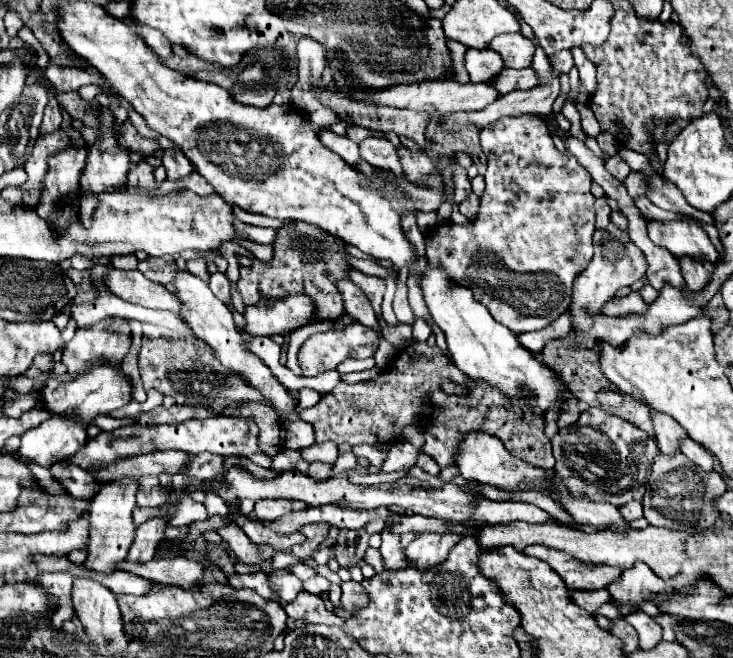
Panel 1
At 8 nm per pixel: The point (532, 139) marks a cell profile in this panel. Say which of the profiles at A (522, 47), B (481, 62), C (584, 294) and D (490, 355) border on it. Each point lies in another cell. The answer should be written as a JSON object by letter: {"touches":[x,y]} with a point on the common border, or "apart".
{"A":"apart","B":"apart","C":{"touches":[583,270]},"D":{"touches":[473,297]}}

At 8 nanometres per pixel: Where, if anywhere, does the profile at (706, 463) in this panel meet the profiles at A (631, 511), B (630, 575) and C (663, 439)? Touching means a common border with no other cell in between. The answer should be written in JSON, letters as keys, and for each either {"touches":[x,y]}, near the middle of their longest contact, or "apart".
{"A":"apart","B":"apart","C":{"touches":[681,442]}}

